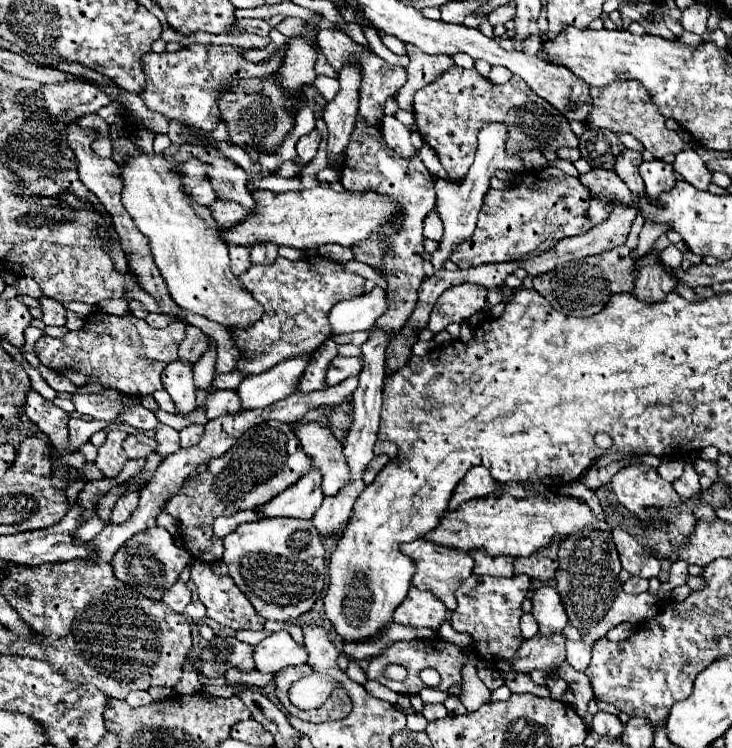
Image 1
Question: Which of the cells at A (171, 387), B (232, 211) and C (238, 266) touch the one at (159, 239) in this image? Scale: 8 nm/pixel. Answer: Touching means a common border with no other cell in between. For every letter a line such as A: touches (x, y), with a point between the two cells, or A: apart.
A: apart
B: touches (213, 217)
C: touches (230, 263)

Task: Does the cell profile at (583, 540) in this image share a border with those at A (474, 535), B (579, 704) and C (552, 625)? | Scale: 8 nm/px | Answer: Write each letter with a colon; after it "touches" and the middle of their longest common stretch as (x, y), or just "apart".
A: touches (587, 524)
B: touches (573, 667)
C: touches (561, 601)

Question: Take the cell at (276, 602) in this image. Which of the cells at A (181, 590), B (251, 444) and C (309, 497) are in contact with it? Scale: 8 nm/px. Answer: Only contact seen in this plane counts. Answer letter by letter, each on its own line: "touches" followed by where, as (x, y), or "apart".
A: apart
B: touches (223, 547)
C: touches (286, 516)

